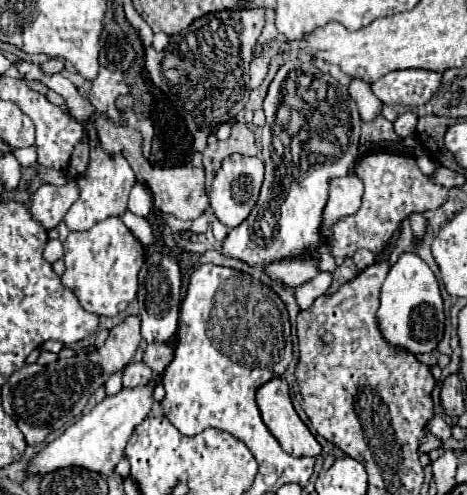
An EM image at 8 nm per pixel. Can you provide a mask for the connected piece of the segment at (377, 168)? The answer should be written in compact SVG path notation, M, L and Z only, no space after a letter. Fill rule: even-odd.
M373 153L359 159L355 175L363 181L365 193L363 203L357 213L337 219L333 225L333 257L353 257L359 249L369 249L375 255L383 251L399 223L411 213L425 213L439 209L443 205L443 195L447 201L447 191L441 185L433 185L417 167L413 157L393 155L393 153Z

